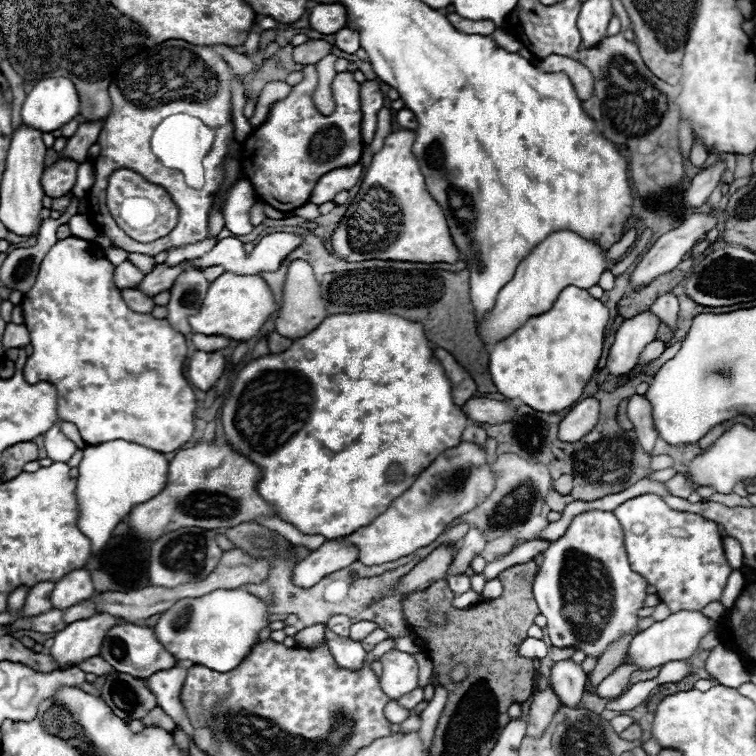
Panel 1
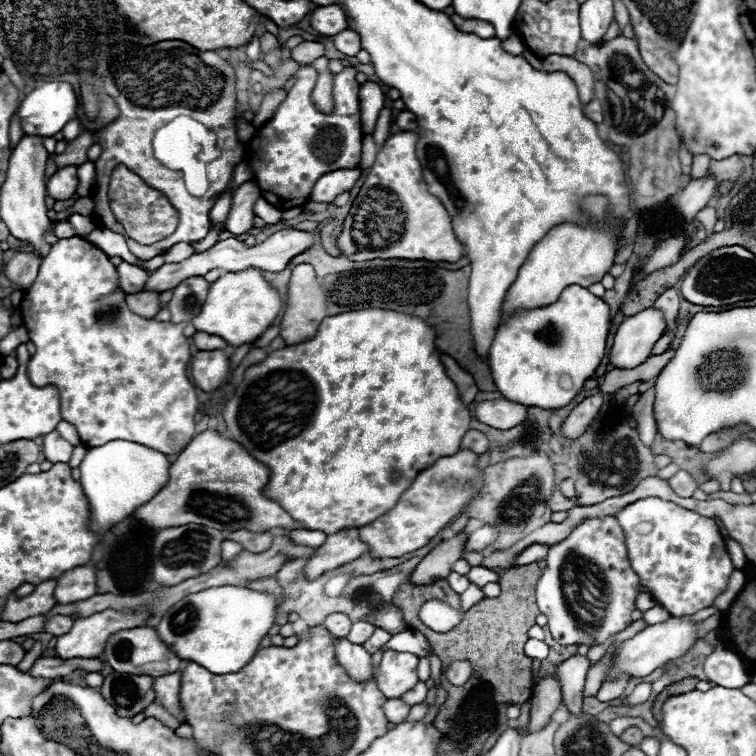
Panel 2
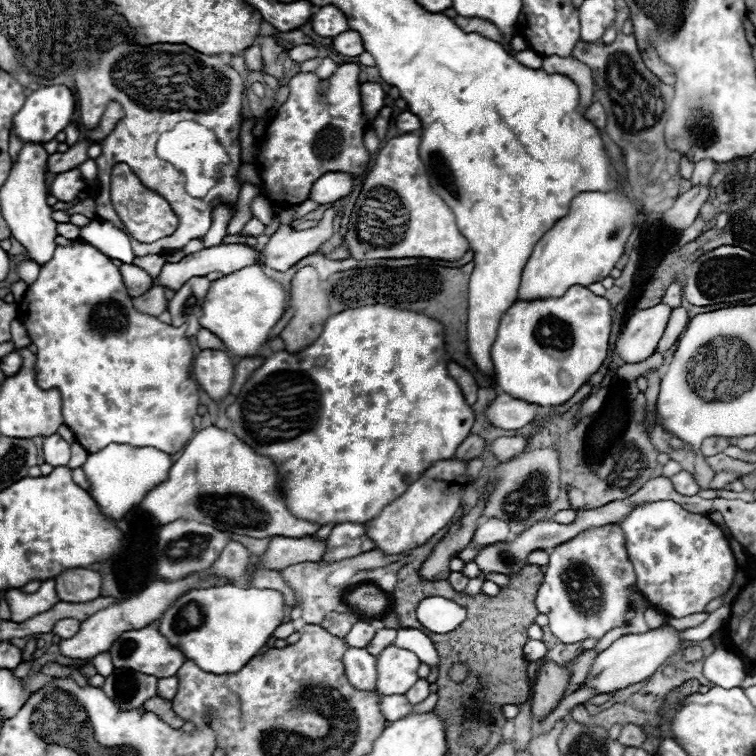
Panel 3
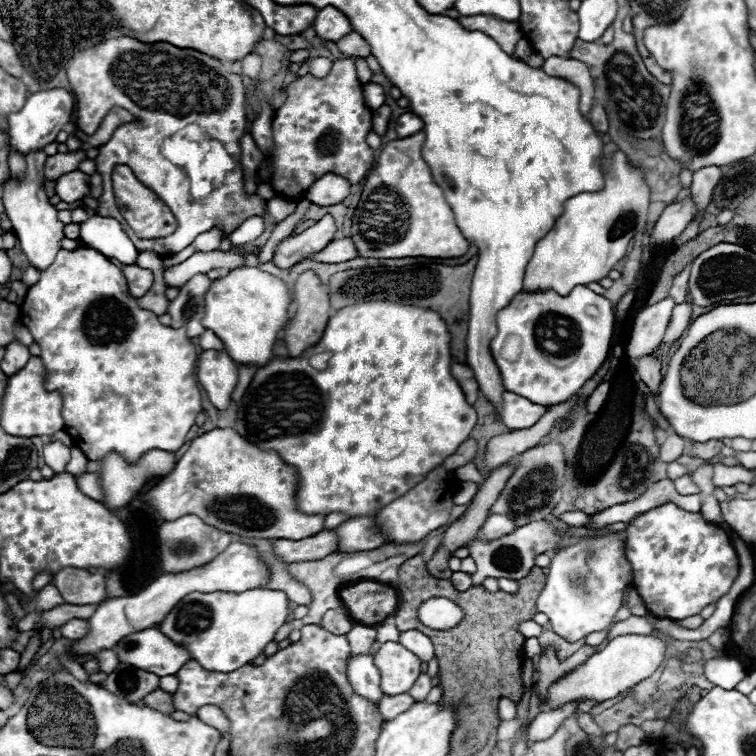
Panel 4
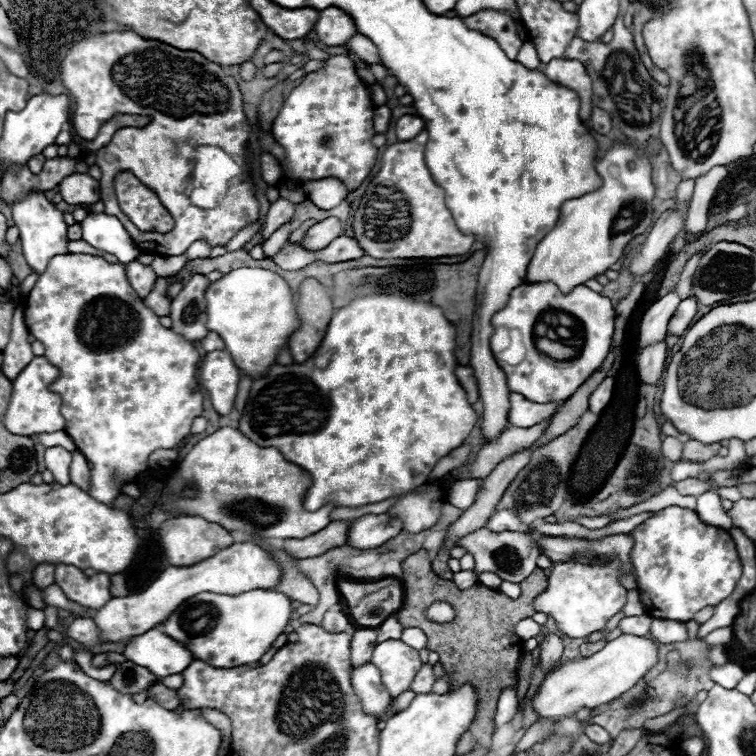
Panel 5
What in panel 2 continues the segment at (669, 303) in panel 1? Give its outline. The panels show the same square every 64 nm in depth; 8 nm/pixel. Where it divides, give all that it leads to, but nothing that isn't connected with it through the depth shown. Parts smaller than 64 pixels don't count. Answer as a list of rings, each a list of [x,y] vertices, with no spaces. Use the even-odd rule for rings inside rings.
[[[670,288],[668,292],[664,292],[656,302],[654,302],[656,308],[662,308],[664,310],[664,318],[666,318],[666,324],[668,326],[674,326],[674,318],[678,314],[678,306],[680,306],[680,292],[676,288]]]

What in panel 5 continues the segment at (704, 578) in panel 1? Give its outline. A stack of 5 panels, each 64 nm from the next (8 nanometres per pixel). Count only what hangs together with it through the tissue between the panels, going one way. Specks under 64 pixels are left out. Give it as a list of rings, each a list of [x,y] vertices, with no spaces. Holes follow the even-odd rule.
[[[664,508],[640,524],[632,536],[638,592],[646,614],[652,618],[688,622],[704,606],[716,606],[728,598],[742,574],[742,562],[732,536],[724,528],[704,524],[694,510]]]

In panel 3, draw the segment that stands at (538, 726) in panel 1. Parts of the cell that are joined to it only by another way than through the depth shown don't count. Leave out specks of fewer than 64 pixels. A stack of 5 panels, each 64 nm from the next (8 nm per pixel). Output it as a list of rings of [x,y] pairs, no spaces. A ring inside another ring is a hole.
[[[544,660],[544,664],[538,670],[538,678],[534,684],[534,694],[532,694],[534,722],[542,720],[552,708],[558,706],[558,702],[562,700],[566,692],[568,680],[570,680],[568,664],[560,666],[552,660]]]

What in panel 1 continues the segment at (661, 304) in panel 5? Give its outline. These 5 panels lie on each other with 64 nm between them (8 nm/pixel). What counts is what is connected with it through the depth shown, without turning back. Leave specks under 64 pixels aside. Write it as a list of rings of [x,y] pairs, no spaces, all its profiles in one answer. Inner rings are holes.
[[[642,312],[622,322],[608,354],[608,372],[624,374],[638,364],[642,350],[656,340],[660,318],[654,312]]]

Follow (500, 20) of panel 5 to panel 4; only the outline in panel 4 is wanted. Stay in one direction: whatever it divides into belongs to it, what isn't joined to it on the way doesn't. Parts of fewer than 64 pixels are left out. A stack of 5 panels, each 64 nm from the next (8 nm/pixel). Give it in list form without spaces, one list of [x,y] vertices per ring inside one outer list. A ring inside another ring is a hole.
[[[478,14],[478,18],[458,18],[458,22],[466,28],[466,30],[480,30],[486,36],[494,38],[502,50],[510,56],[514,56],[516,44],[522,38],[520,26],[516,22],[498,22],[498,18],[486,18],[484,14]]]

